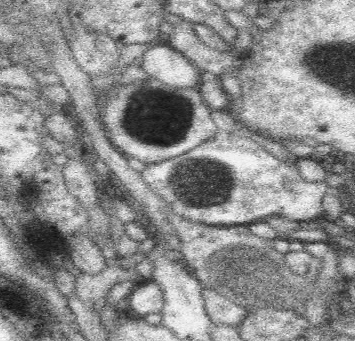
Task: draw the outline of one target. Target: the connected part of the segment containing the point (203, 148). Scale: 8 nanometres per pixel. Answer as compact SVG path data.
M229 108L211 110L211 116L217 127L214 137L188 153L141 171L148 187L169 201L173 213L209 226L247 225L272 216L297 222L323 217L325 181L304 180L294 162L278 160L251 138L234 132L236 119Z

